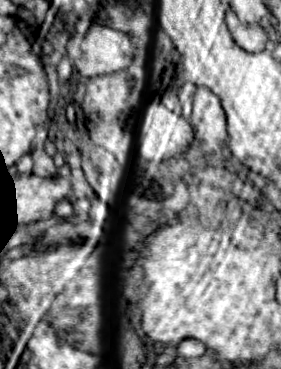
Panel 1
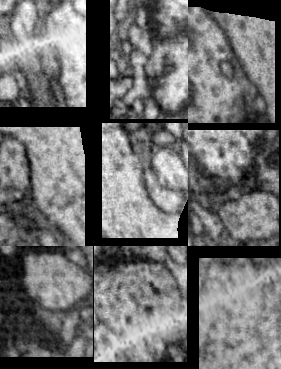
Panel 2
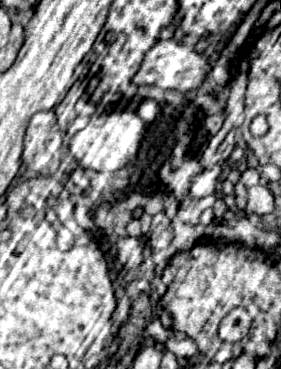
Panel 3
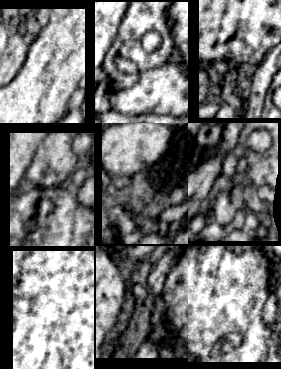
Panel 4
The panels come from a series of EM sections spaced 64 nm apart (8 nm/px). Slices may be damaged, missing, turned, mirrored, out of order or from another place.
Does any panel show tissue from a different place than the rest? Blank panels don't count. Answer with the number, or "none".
none

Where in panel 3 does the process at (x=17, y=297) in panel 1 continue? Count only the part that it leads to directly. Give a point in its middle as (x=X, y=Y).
(x=203, y=284)

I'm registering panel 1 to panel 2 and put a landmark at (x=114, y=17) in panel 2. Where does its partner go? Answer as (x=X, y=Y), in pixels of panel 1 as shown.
(x=48, y=115)

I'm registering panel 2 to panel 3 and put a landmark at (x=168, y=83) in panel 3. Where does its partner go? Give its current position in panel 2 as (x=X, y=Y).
(x=268, y=236)

